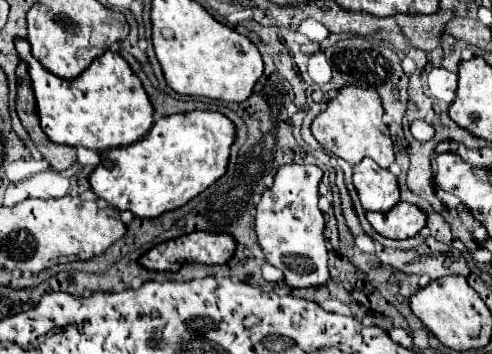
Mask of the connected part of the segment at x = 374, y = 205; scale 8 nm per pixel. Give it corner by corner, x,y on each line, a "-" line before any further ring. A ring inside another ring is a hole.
369,157
353,167
353,185
365,211
385,213
399,201
397,177
389,169
381,169

